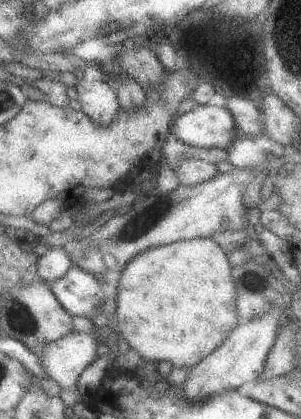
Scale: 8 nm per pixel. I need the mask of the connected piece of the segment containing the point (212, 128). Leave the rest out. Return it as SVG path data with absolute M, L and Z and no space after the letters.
M188 103L171 123L174 137L197 148L227 149L235 139L235 123L222 105Z

